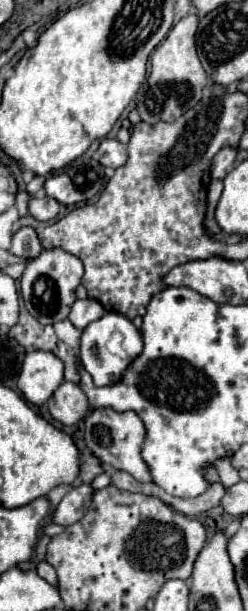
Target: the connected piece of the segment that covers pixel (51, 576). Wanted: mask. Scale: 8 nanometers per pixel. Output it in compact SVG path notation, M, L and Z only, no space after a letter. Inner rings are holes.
M39 562L37 572L39 572L39 576L41 576L41 578L45 578L45 580L47 580L51 586L57 586L57 576L55 576L53 566L49 566L47 562Z

